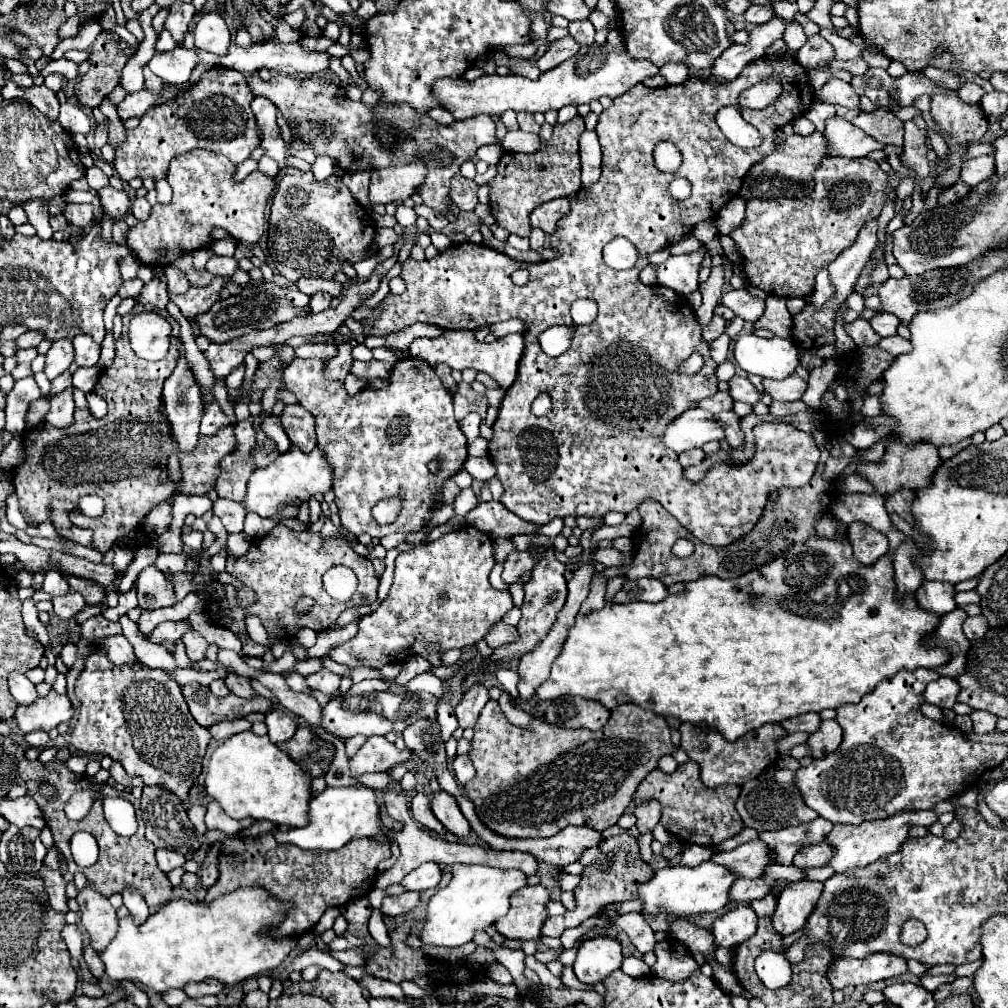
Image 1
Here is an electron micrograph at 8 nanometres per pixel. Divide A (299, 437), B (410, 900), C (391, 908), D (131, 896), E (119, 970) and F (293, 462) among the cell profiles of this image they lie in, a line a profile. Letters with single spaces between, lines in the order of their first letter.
A
B C
D
E
F

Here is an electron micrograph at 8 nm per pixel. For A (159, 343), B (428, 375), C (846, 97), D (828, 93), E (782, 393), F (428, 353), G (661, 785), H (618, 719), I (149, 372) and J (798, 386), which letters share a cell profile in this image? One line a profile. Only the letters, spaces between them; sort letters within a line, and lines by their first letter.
A
B
C D
E J
F
G
H
I

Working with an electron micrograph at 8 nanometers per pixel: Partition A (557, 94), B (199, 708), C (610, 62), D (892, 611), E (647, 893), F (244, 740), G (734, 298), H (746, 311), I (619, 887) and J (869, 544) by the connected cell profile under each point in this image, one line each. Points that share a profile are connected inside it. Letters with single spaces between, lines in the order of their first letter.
A C
B
D
E
F
G H
I
J

